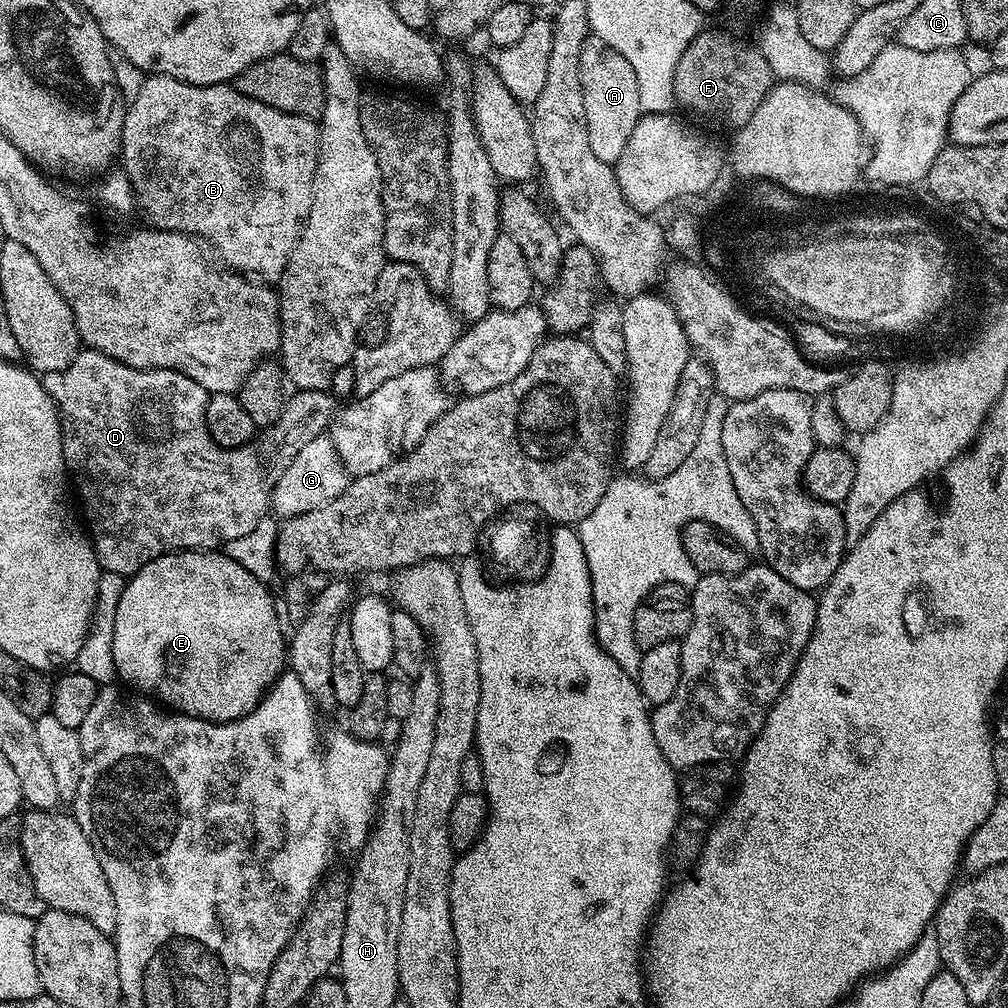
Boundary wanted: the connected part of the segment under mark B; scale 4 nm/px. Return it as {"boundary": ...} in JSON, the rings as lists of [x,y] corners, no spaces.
{"boundary":[[[148,74],[143,77],[136,97],[131,97],[124,113],[124,133],[120,139],[122,153],[122,170],[132,183],[132,194],[138,205],[138,212],[145,216],[153,229],[162,232],[183,232],[186,236],[199,238],[205,245],[213,244],[220,255],[219,263],[225,269],[250,280],[269,286],[275,285],[288,265],[290,254],[300,241],[300,229],[310,210],[310,202],[314,194],[314,174],[316,159],[320,149],[320,130],[316,120],[308,120],[304,116],[286,114],[282,110],[274,110],[274,106],[262,106],[262,102],[254,102],[254,98],[246,98],[231,83],[227,84],[187,84],[178,78]]]}

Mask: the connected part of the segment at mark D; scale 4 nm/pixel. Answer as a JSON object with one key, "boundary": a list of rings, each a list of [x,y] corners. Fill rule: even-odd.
{"boundary":[[[84,348],[70,362],[70,366],[66,366],[61,372],[45,372],[42,379],[44,388],[56,404],[56,411],[60,413],[64,466],[68,469],[74,492],[80,495],[80,504],[84,507],[83,519],[86,521],[86,531],[91,539],[92,548],[96,552],[96,560],[104,572],[113,572],[125,578],[133,576],[142,566],[146,566],[154,558],[167,553],[181,550],[216,550],[234,538],[242,538],[242,534],[250,534],[250,530],[254,530],[254,526],[258,526],[258,522],[269,515],[272,491],[274,486],[278,486],[278,478],[282,478],[282,470],[286,470],[286,466],[294,462],[298,450],[302,450],[306,442],[311,442],[312,439],[327,433],[334,415],[333,409],[328,409],[331,404],[334,404],[331,395],[324,392],[307,393],[303,390],[296,390],[293,391],[293,396],[291,393],[285,399],[282,414],[278,414],[278,422],[274,422],[269,428],[257,431],[252,440],[242,446],[223,448],[214,442],[206,426],[206,406],[210,393],[202,386],[198,386],[194,378],[186,378],[186,374],[178,374],[169,368],[126,366],[106,354],[94,351],[93,348]]]}

